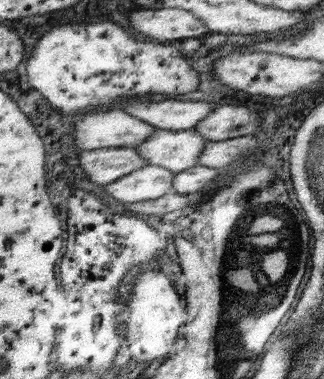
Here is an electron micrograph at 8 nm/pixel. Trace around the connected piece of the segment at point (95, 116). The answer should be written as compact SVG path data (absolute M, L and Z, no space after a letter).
M120 109L89 112L74 119L72 138L78 150L97 148L136 148L156 128Z

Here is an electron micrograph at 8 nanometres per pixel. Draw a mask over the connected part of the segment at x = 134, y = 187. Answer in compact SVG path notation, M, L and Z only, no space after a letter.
M144 165L138 170L119 178L112 184L104 185L104 192L118 202L144 202L156 200L174 187L174 172L161 166Z

